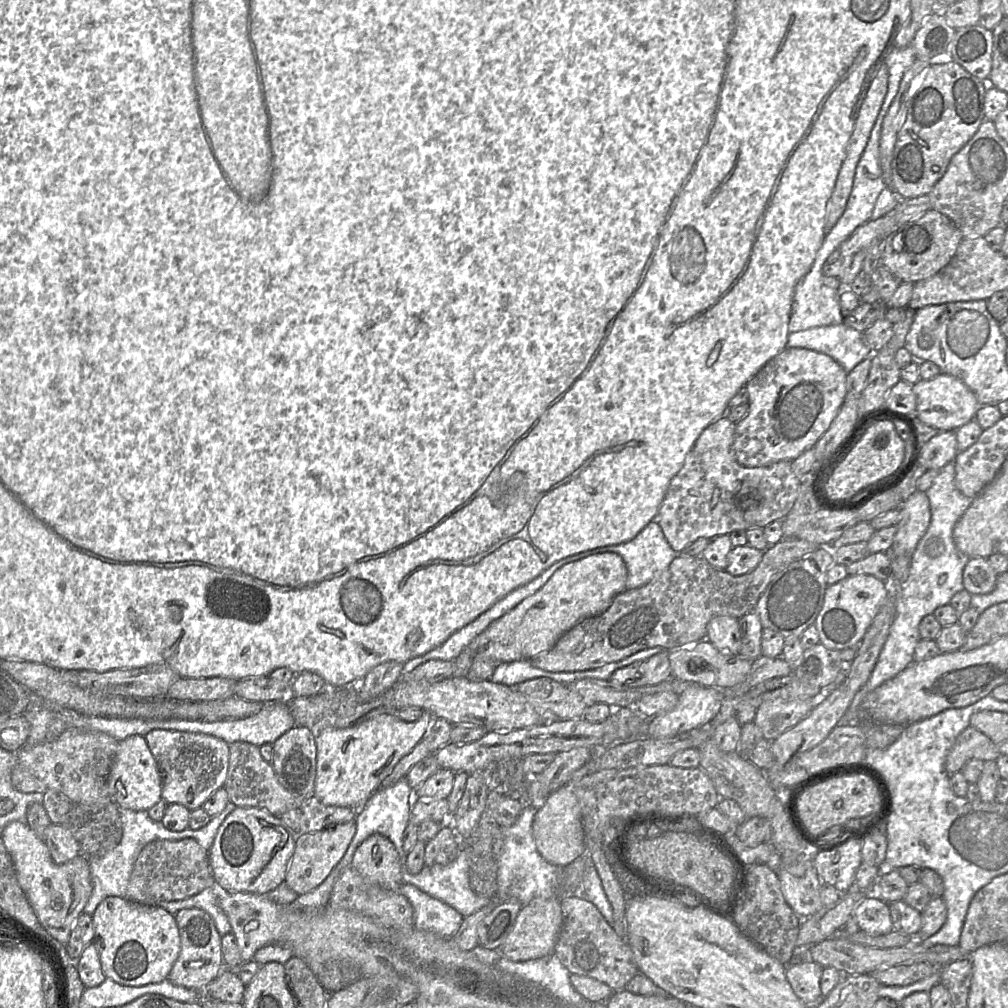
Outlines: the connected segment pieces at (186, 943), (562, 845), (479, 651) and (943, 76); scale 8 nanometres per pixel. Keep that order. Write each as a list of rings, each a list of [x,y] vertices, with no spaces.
[[[181,909],[175,914],[181,948],[167,979],[197,991],[203,990],[224,968],[221,938],[211,915],[203,909]]]
[[[573,783],[556,789],[546,798],[533,819],[532,834],[537,851],[552,865],[564,867],[586,853],[581,808],[573,792]]]
[[[614,552],[595,554],[568,563],[559,568],[536,593],[524,599],[511,611],[492,622],[476,636],[454,659],[453,677],[464,677],[469,672],[476,656],[487,656],[496,663],[531,659],[554,647],[559,638],[583,619],[602,614],[612,604],[613,599],[626,589],[628,570],[623,558]]]
[[[950,57],[935,61],[919,80],[919,87],[909,101],[902,127],[897,133],[891,163],[890,184],[900,199],[928,194],[945,174],[952,157],[974,136],[985,120],[984,96],[987,80],[980,80]]]

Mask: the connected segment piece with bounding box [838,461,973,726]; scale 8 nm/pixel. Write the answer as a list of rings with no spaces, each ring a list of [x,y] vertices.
[[[955,461],[949,462],[939,470],[926,494],[930,502],[931,520],[911,557],[908,577],[902,583],[893,578],[885,581],[889,585],[890,597],[895,600],[896,617],[874,670],[854,696],[847,712],[839,720],[839,726],[862,726],[859,722],[859,705],[864,697],[914,663],[915,648],[922,639],[919,632],[922,619],[933,614],[938,607],[949,604],[952,597],[964,589],[963,572],[971,557],[956,547],[953,529],[973,499],[965,496],[955,485]]]

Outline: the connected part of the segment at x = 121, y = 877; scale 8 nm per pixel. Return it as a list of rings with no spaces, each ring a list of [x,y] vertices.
[[[230,801],[226,805],[225,809],[220,814],[211,817],[209,823],[204,827],[197,830],[193,830],[188,827],[183,831],[168,830],[161,821],[154,821],[151,819],[148,811],[135,811],[132,809],[120,808],[123,832],[121,841],[115,848],[108,851],[103,856],[92,857],[89,859],[93,889],[84,908],[84,913],[92,915],[100,902],[108,896],[126,897],[127,887],[134,863],[146,844],[154,840],[177,841],[184,838],[192,838],[203,848],[209,850],[214,842],[219,827],[236,807],[237,806]]]

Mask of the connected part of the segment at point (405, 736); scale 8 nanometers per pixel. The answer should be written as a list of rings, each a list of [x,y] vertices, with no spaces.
[[[424,712],[413,722],[400,719],[395,713],[382,713],[366,718],[346,728],[327,727],[316,732],[317,773],[314,796],[326,805],[350,807],[355,810],[368,801],[390,774],[395,765],[408,754],[422,739],[434,717]]]

